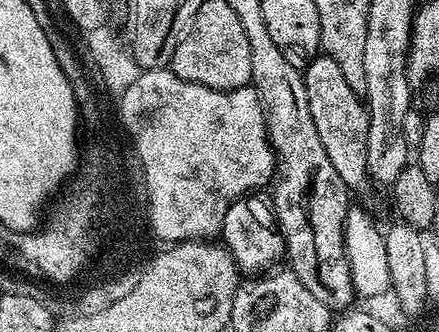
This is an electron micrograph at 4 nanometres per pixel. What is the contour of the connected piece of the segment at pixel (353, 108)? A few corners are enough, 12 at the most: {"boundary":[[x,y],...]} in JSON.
{"boundary":[[327,56],[303,67],[330,164],[367,181],[368,108]]}

